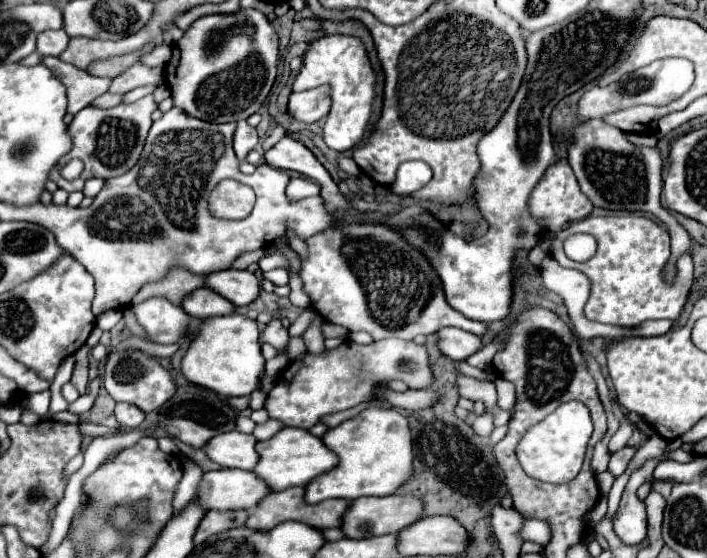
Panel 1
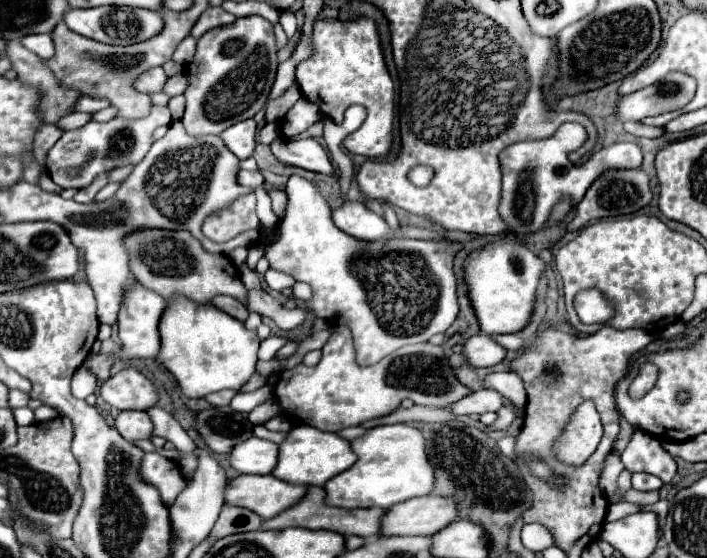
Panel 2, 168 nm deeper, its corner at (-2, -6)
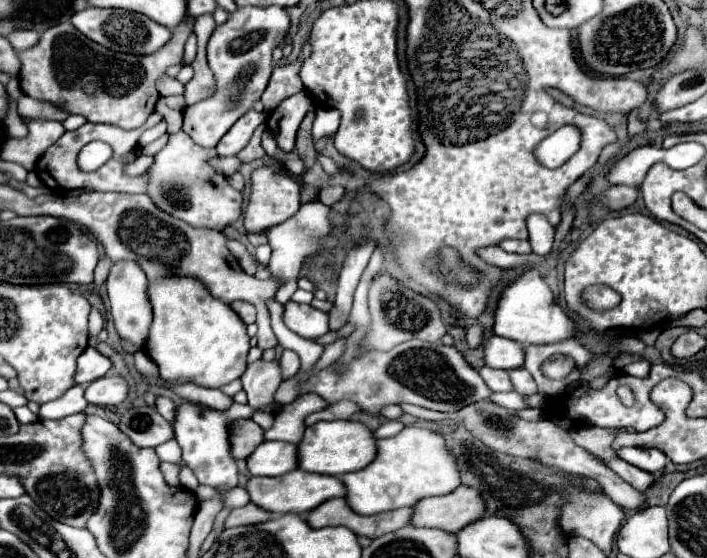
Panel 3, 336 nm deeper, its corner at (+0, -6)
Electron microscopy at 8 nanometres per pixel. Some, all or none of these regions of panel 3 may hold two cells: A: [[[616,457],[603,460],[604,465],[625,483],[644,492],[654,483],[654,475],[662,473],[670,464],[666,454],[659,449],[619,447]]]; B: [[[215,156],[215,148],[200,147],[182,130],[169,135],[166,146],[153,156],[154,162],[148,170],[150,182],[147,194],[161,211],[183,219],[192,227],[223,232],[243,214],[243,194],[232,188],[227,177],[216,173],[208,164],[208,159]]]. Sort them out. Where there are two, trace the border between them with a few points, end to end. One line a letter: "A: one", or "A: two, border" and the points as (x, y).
A: two, border (616, 456), (635, 466), (654, 474)
B: one

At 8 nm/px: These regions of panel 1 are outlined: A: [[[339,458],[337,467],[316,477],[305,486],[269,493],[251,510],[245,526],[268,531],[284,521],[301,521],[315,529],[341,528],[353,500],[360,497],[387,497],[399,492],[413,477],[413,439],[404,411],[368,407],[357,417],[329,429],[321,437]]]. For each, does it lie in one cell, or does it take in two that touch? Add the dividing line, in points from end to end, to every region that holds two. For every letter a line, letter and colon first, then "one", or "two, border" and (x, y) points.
A: two, border (305, 486), (304, 499), (311, 503), (333, 497), (352, 500)

